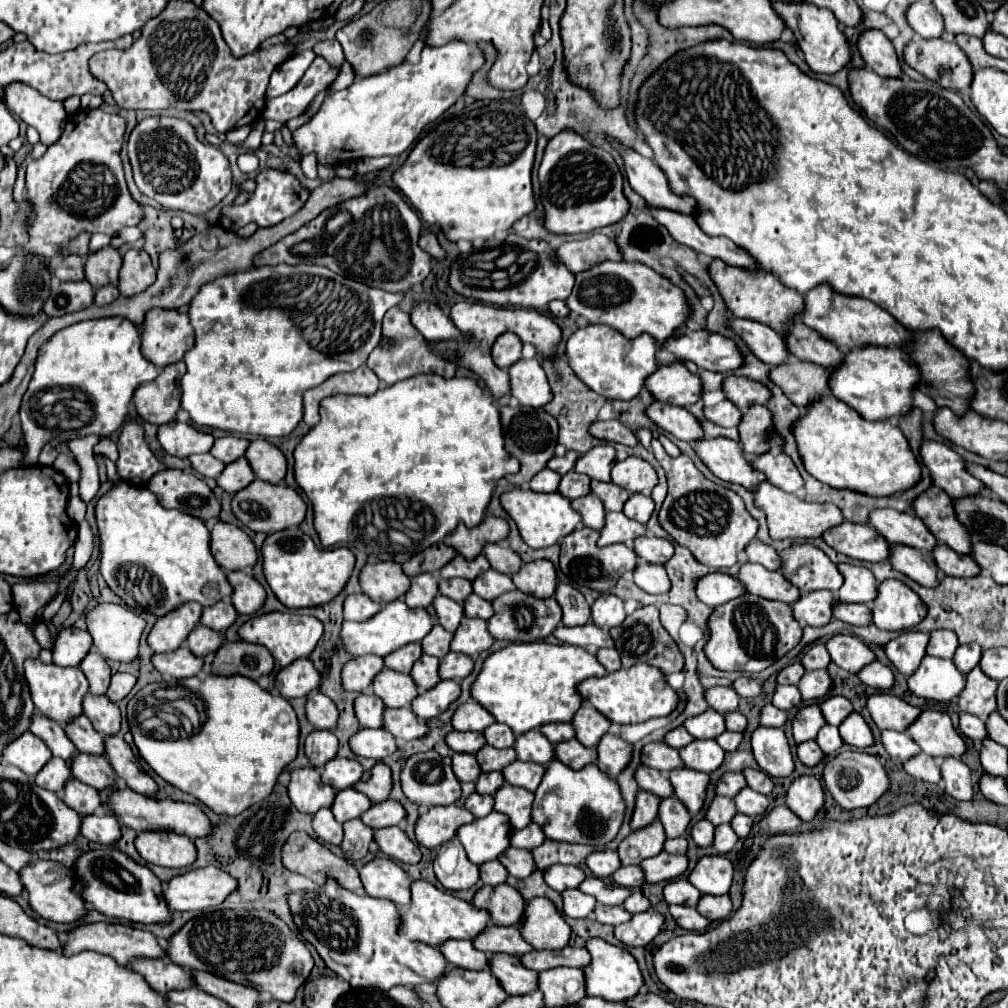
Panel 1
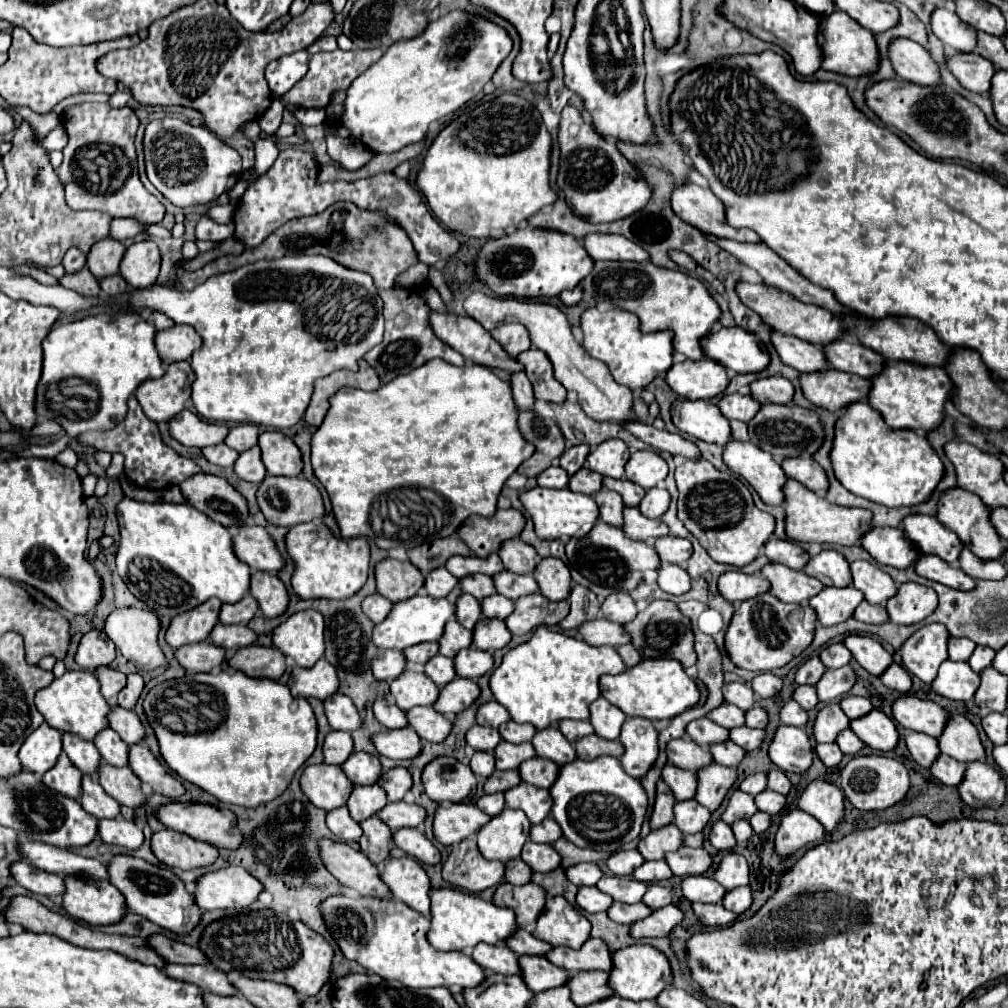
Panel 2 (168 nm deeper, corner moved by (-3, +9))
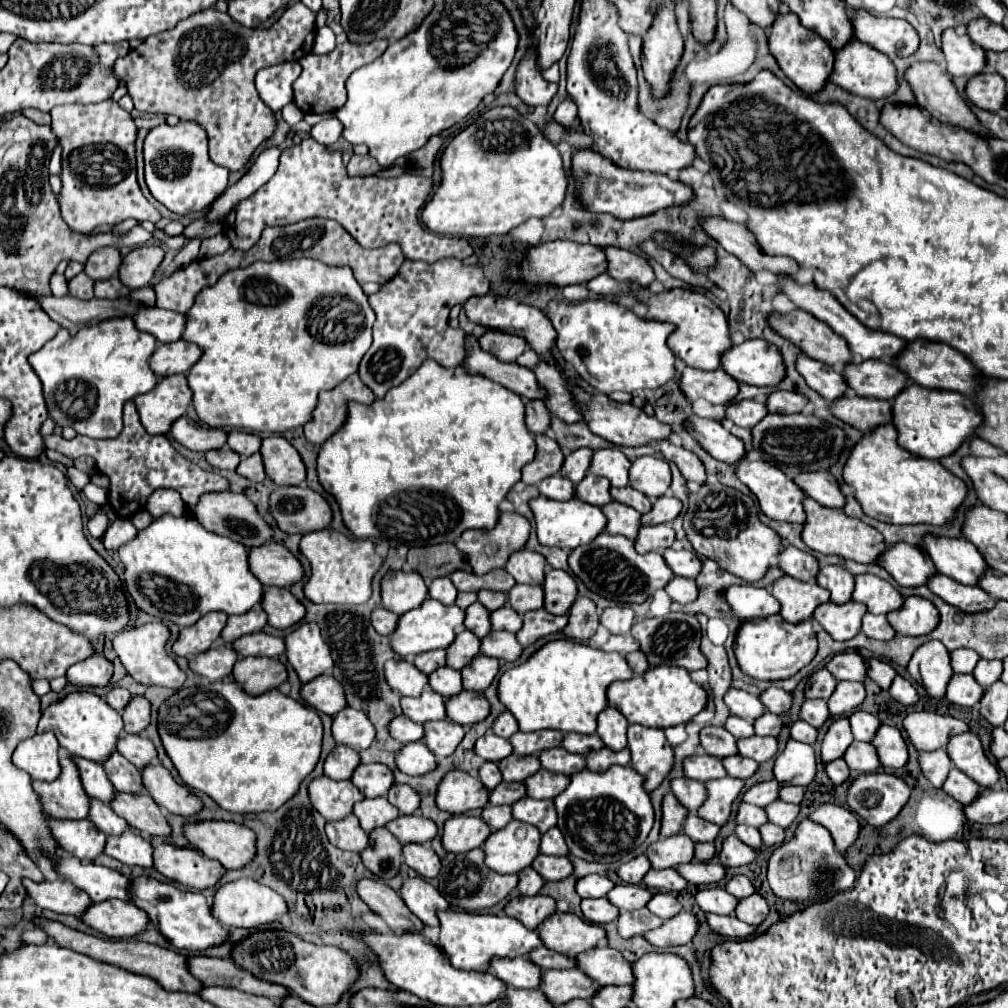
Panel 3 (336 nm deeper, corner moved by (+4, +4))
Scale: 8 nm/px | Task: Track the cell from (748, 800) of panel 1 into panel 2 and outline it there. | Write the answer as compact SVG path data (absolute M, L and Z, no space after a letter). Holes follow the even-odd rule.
M765 790L765 792L757 794L755 802L761 812L767 812L771 816L777 816L787 806L787 798L779 792L773 792L773 790Z

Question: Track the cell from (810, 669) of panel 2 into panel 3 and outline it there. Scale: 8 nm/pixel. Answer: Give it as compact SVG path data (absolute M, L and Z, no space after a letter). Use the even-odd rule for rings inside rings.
M818 669L814 671L808 681L806 681L806 687L804 687L804 695L806 699L828 699L830 693L834 691L834 685L836 685L836 679L828 673L828 669Z

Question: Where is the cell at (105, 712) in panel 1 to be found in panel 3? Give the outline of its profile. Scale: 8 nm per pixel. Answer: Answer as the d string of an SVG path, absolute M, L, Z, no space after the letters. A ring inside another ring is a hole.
M122 735L122 739L118 739L116 749L138 769L146 767L156 759L156 749L152 741L144 735Z

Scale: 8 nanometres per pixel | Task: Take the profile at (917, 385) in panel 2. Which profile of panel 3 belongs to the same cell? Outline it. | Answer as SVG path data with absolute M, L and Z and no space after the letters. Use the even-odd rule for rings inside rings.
M910 383L902 395L892 399L892 415L892 425L898 431L898 445L926 459L940 459L956 451L966 437L974 435L974 429L982 421L982 413L972 397L958 395L956 391L930 391L916 383Z

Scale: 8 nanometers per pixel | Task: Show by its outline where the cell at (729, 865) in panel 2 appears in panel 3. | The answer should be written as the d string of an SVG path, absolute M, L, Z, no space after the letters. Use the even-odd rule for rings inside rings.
M734 875L734 877L730 877L730 879L726 881L724 889L726 889L730 895L738 897L738 899L748 897L748 895L754 893L754 887L752 887L752 883L748 881L746 875Z

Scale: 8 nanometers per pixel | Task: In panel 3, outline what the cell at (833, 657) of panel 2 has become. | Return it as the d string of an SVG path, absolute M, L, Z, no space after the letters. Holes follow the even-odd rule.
M844 651L834 655L828 663L826 669L838 679L848 679L848 681L864 681L866 679L866 663L864 657L856 651Z

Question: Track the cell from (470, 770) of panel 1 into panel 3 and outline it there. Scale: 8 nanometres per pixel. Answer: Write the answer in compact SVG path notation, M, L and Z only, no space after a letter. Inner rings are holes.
M486 761L486 763L478 769L478 777L480 777L480 781L482 781L488 789L494 789L494 787L502 781L502 775L500 775L500 771L498 771L498 765L496 765L496 763L490 763L490 761Z

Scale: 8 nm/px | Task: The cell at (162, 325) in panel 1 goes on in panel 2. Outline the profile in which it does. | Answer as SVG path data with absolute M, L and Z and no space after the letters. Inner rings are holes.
M175 324L169 330L157 332L155 346L159 352L159 358L165 366L181 360L189 360L195 350L201 348L201 336L183 324Z

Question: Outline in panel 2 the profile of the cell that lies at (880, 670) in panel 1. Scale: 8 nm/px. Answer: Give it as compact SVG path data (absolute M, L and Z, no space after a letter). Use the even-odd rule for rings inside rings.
M893 664L889 666L889 670L885 670L885 674L881 674L881 682L887 686L887 688L893 688L893 690L899 690L901 694L907 694L911 690L911 676L909 672L899 666L899 664Z

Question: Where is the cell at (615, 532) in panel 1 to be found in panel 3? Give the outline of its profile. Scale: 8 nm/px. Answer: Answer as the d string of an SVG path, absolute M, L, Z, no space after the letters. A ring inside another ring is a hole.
M668 523L658 525L658 527L642 525L638 529L638 539L634 541L634 547L638 553L648 553L648 551L662 553L664 549L668 549L674 543L674 539L676 539L674 529Z

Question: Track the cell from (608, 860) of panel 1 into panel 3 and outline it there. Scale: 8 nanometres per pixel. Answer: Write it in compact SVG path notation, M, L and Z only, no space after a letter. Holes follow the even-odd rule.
M640 855L640 857L636 857L636 859L632 859L632 861L624 863L624 865L620 865L616 873L618 873L618 877L624 883L640 883L642 877L648 873L648 869L650 869L648 857Z

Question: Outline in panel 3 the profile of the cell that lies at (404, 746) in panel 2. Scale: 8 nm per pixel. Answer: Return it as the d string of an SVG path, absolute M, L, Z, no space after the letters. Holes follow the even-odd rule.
M422 741L404 745L396 753L396 767L406 775L424 775L436 767L436 759Z

